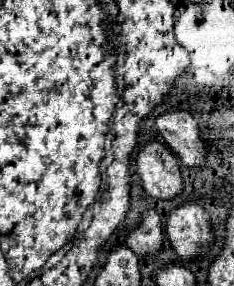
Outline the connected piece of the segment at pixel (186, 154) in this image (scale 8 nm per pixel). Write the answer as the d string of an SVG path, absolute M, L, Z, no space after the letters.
M175 109L155 117L155 127L165 139L165 143L173 149L173 153L183 161L187 167L203 165L205 147L199 137L197 121L191 113Z

